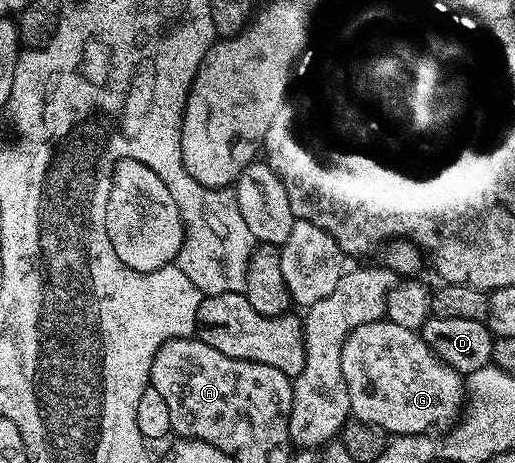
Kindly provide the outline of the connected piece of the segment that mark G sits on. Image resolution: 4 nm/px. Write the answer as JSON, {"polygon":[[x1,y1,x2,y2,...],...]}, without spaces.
{"polygon":[[385,319,361,325,348,335,340,355,340,367,348,387,353,420,380,427,388,435,426,435,432,431,432,423,437,423,439,427,453,426,452,413,461,414,467,400,463,374,436,360,433,351,422,342,415,330,396,327,396,323]]}

